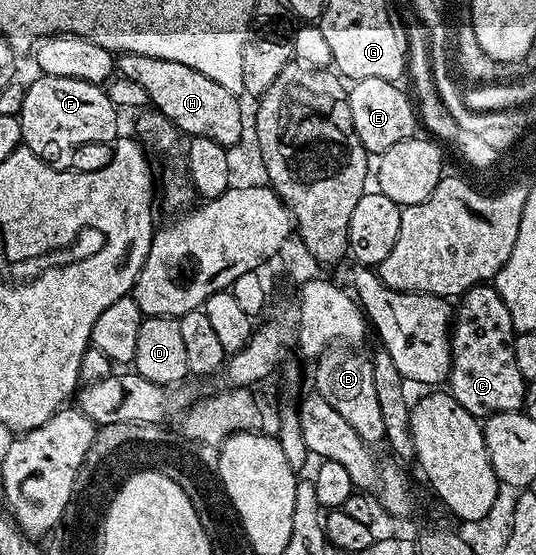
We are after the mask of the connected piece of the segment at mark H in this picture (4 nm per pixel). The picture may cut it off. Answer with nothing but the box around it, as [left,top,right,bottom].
[116,53,244,148]

